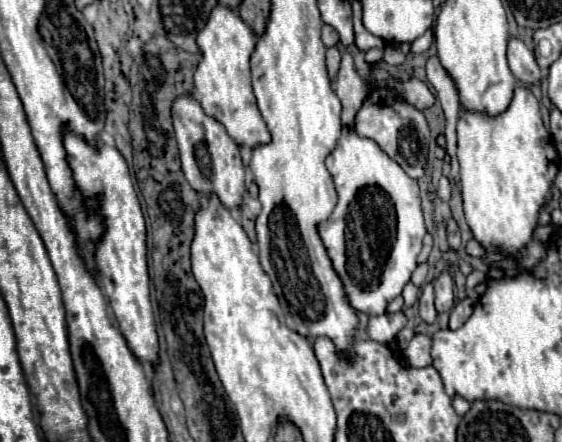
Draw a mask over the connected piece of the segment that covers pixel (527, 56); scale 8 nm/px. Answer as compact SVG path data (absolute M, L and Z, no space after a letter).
M519 38L509 40L509 50L507 50L507 60L511 66L511 72L521 84L535 86L541 82L541 70L535 62L533 52L523 44Z

